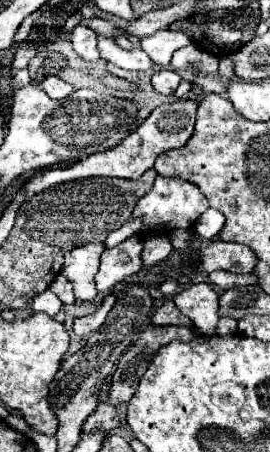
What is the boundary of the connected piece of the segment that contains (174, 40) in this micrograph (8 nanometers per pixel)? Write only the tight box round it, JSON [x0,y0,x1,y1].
[140,30,190,66]

